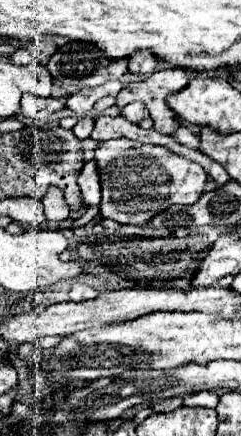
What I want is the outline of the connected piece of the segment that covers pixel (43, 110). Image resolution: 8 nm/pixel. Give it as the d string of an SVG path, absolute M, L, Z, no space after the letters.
M25 94L21 98L21 116L29 120L45 120L49 114L59 110L59 102L55 98L37 98L33 94Z

